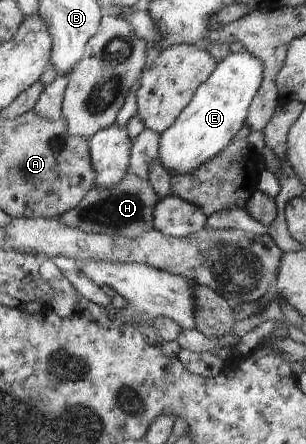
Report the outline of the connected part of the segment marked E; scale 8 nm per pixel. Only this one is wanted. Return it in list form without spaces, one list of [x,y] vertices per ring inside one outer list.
[[[247,50],[240,54],[231,53],[227,58],[217,62],[213,74],[195,91],[194,98],[178,116],[177,122],[160,134],[157,158],[168,174],[171,172],[189,175],[211,157],[217,156],[234,139],[246,124],[251,101],[261,86],[263,71],[264,64]]]

